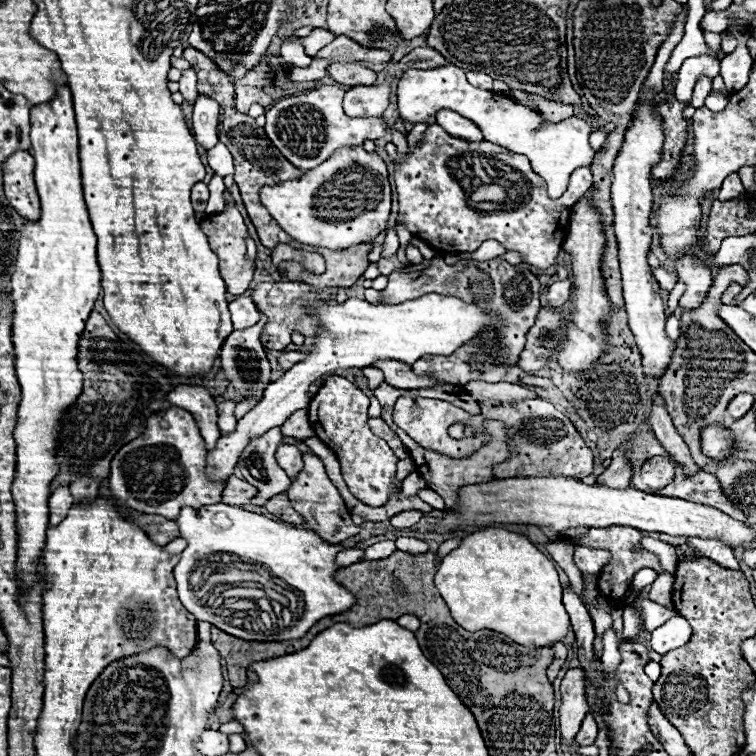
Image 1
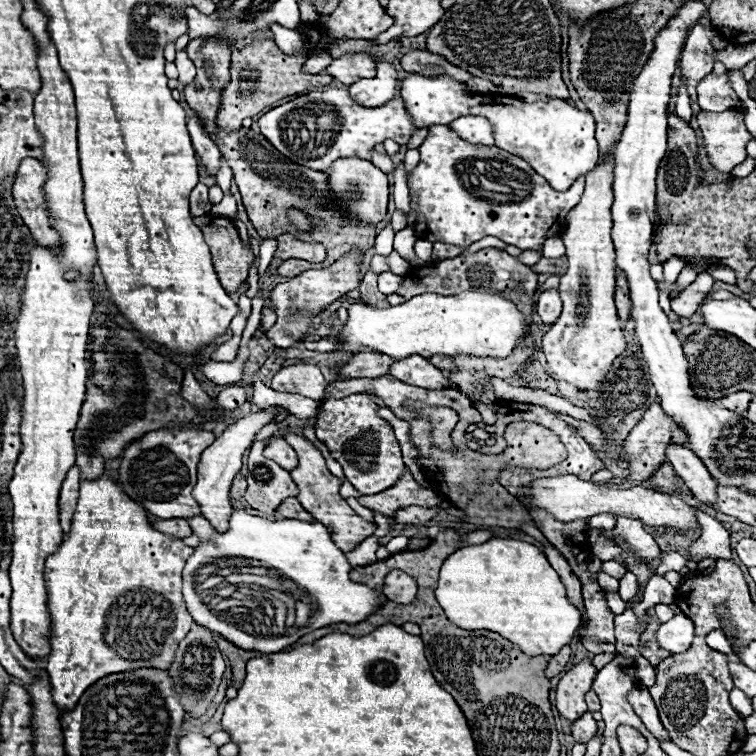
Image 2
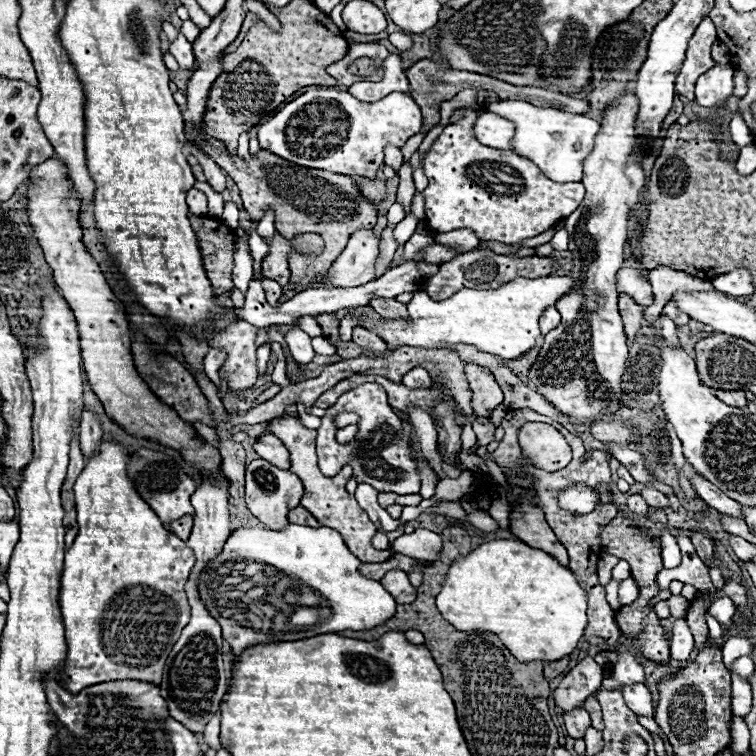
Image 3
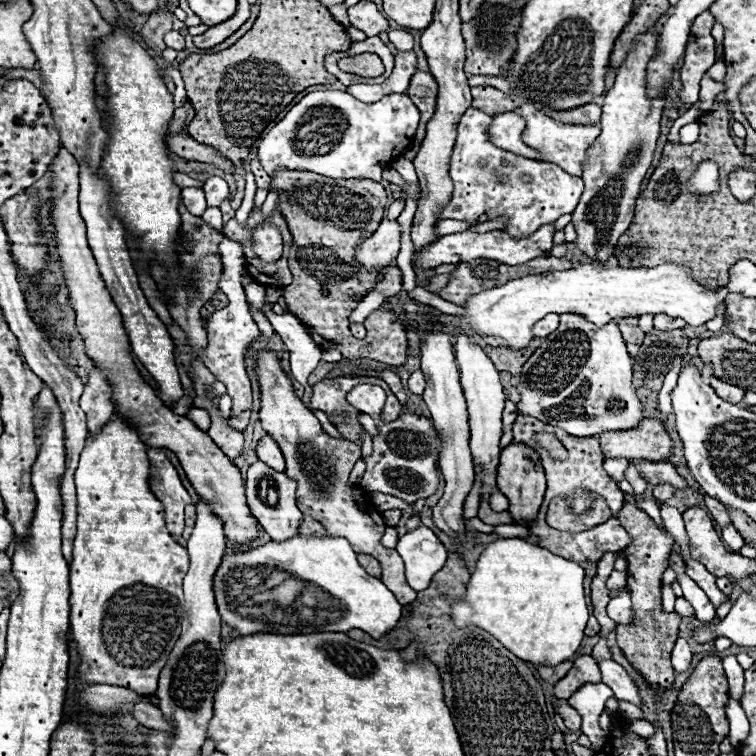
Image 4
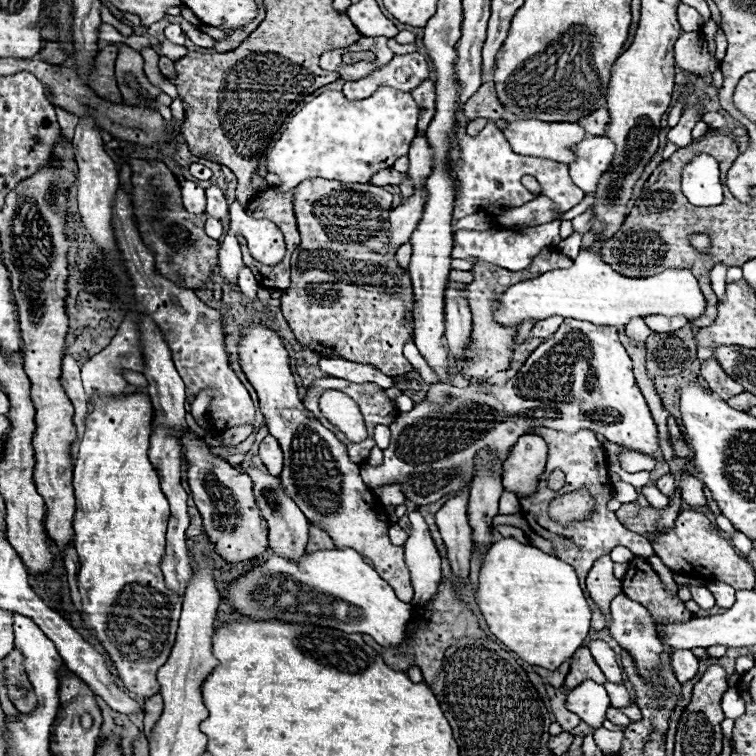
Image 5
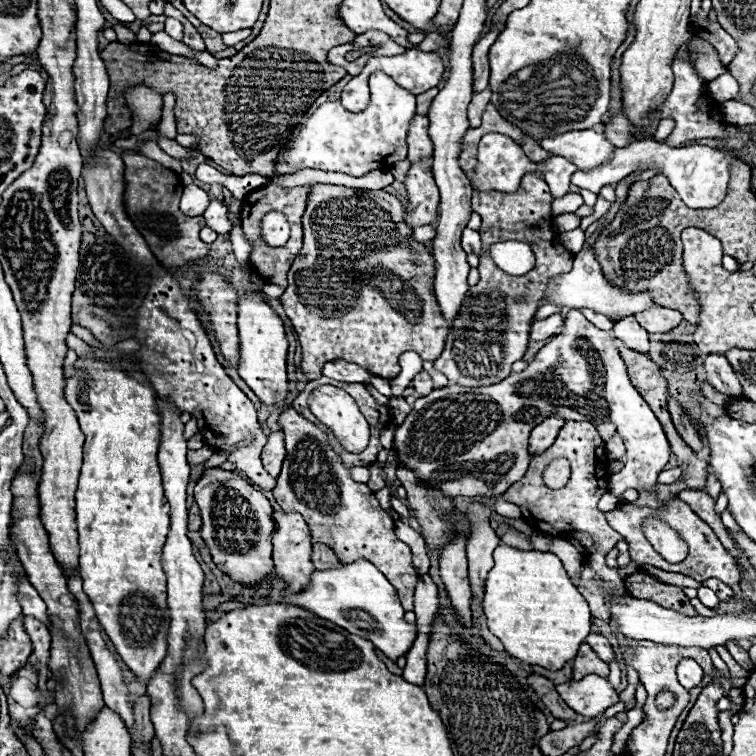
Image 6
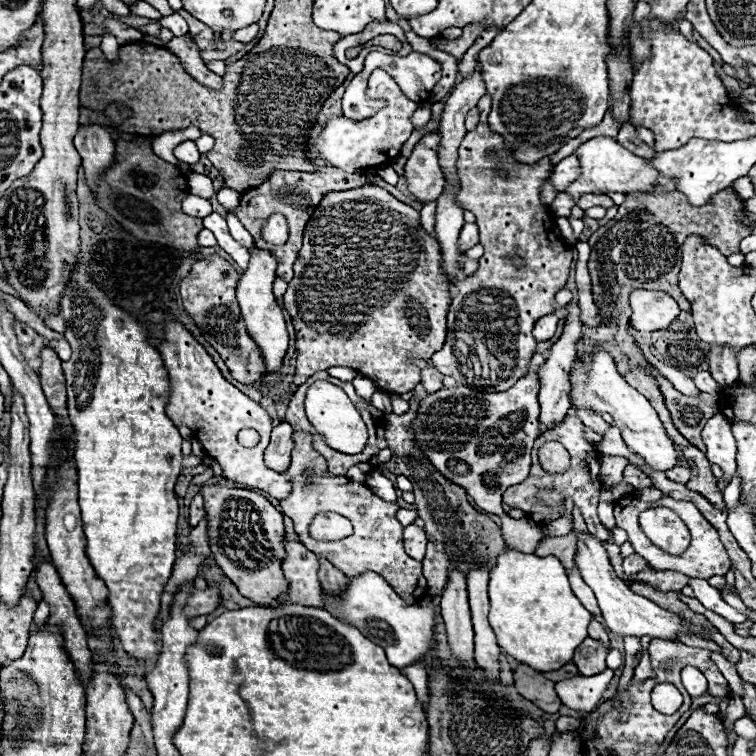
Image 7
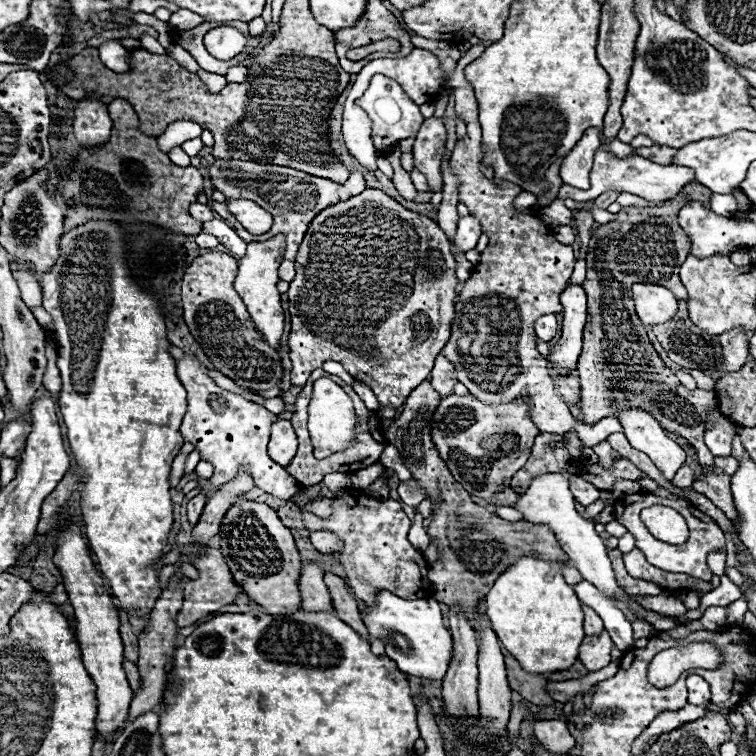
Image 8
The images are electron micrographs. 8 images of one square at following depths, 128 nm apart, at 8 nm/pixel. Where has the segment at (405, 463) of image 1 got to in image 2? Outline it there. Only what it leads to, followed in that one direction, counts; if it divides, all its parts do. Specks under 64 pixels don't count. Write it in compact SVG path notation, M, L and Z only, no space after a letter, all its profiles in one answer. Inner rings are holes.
M406 470L406 476L402 476L396 486L376 496L358 498L358 502L370 510L378 510L386 516L392 516L398 508L404 508L404 506L432 508L442 502L442 496L436 490L422 490L422 486L416 484L412 474Z

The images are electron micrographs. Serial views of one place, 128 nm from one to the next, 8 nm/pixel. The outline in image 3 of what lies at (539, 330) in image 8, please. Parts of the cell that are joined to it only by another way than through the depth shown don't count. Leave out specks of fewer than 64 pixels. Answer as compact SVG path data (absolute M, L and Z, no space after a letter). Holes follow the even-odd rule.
M554 306L552 308L546 308L546 312L540 318L540 330L542 330L542 334L548 334L552 328L556 328L556 324L560 324L558 310Z

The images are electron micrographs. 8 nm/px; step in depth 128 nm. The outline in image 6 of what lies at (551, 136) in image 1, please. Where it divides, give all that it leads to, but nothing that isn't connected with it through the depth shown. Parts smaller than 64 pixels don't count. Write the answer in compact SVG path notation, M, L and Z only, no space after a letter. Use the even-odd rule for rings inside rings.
M648 138L648 140L634 142L626 148L616 148L614 158L610 162L598 166L592 172L580 172L580 170L574 172L572 174L572 184L598 194L602 186L618 182L624 176L628 176L630 172L658 168L658 172L664 174L670 180L670 184L682 196L682 200L688 208L706 210L706 208L718 206L724 200L726 188L728 188L728 182L730 182L730 166L732 166L734 160L742 160L742 162L750 164L752 156L742 152L742 148L732 148L728 152L718 150L718 148L710 148L710 146L700 146L700 144L672 148L672 146L666 146L666 144L660 144L660 142Z

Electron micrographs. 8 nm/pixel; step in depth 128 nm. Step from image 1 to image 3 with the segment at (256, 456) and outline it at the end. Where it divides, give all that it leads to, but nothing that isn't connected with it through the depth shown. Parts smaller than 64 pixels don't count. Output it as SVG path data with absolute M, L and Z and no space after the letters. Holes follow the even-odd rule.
M252 460L246 468L246 504L250 512L266 526L266 528L286 528L288 512L296 508L302 498L302 482L294 472L284 472L266 460Z

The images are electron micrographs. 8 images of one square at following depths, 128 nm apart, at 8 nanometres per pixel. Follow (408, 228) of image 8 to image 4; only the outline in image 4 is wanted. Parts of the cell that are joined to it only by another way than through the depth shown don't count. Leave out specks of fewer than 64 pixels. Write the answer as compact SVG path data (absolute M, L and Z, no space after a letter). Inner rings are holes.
M282 170L272 178L272 186L278 188L280 210L290 226L294 244L290 246L288 266L294 274L294 282L282 288L288 310L308 326L310 334L322 336L320 348L336 348L348 360L372 360L386 366L406 364L406 332L394 310L378 308L366 322L366 338L354 338L350 334L348 316L358 306L358 300L368 294L380 272L364 272L356 264L354 250L362 238L372 236L380 226L388 194L382 184L372 180L344 180L328 178L314 172Z

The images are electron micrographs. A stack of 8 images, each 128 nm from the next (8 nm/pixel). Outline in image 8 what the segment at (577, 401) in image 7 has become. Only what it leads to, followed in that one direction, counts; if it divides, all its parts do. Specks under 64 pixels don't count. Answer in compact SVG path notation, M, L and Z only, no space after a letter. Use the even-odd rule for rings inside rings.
M624 410L618 420L624 424L624 434L632 448L648 454L648 458L660 468L666 480L676 476L676 468L686 462L686 452L666 436L666 430L644 410Z

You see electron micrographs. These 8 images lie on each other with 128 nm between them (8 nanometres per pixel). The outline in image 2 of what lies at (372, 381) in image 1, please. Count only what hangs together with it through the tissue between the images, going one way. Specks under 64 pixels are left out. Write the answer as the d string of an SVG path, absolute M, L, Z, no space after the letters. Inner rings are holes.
M356 352L350 356L338 370L340 378L380 378L388 374L388 368L394 364L390 356L378 352Z

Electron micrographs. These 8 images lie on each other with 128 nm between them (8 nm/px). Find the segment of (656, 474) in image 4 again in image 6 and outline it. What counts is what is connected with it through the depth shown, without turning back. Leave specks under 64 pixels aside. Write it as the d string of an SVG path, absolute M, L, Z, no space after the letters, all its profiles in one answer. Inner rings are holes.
M682 490L678 496L680 496L680 500L688 502L690 508L692 508L704 522L710 524L710 528L716 532L716 536L720 538L720 542L724 544L724 548L728 548L728 552L740 562L740 552L738 552L738 548L736 548L734 540L728 536L728 530L726 530L726 526L722 524L720 516L718 516L718 512L716 512L716 508L714 508L714 506L716 506L716 500L710 498L710 496L708 496L706 492L702 492L702 490Z

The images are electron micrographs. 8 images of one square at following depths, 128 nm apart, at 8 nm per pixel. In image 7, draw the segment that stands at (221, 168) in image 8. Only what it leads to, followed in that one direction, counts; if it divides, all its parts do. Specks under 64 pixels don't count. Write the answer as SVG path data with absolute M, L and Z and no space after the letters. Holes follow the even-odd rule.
M326 166L322 168L320 172L288 172L288 170L280 170L280 172L272 172L270 178L260 184L260 186L254 186L250 190L246 190L240 198L240 204L238 208L232 210L232 214L236 214L236 218L244 224L244 228L252 234L254 242L258 248L264 248L264 250L272 250L274 256L278 256L278 278L284 278L286 282L292 280L294 272L292 272L292 264L298 256L298 250L302 246L302 234L304 234L304 228L306 228L306 222L308 218L312 216L312 212L318 208L320 200L328 194L328 192L344 192L344 190L350 190L350 188L358 188L358 186L366 186L368 184L368 178L364 172L344 172L340 168L334 168L334 166ZM272 214L284 214L286 222L288 222L288 230L290 230L290 236L288 236L288 242L282 244L282 246L272 246L268 248L270 244L264 242L260 238L260 228L266 224L266 220L272 216Z

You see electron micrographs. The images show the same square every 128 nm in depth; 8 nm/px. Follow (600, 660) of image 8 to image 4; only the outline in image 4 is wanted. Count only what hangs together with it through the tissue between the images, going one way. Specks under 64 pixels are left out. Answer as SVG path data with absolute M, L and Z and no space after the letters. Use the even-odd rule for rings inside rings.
M584 654L584 656L578 656L574 660L574 666L570 668L570 672L554 686L554 696L566 700L570 698L580 686L588 684L588 682L600 682L600 670L598 670L598 664L592 656Z

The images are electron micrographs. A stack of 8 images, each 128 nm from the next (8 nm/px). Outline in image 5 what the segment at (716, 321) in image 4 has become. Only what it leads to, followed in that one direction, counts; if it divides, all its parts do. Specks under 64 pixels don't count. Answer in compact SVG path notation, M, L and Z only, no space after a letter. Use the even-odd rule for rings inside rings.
M716 264L710 272L710 278L712 278L712 288L716 292L718 298L724 296L724 288L726 288L726 270L728 266L726 264Z

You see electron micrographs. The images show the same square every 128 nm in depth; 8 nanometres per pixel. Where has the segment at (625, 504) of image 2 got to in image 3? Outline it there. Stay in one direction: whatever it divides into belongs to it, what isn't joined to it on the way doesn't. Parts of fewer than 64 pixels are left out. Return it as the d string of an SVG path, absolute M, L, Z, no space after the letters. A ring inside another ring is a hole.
M574 484L568 486L566 490L560 492L560 508L570 510L574 514L588 514L596 506L596 492L592 492L584 484ZM646 488L646 490L642 490L640 494L642 494L642 498L644 498L652 508L666 508L666 506L668 506L668 498L666 498L662 492L658 492L658 490Z

